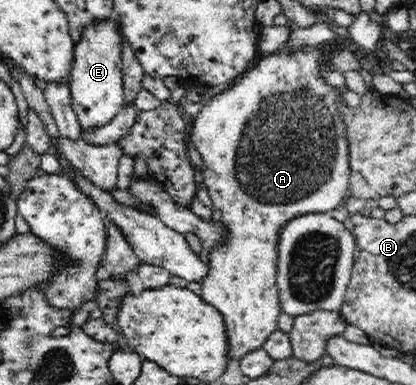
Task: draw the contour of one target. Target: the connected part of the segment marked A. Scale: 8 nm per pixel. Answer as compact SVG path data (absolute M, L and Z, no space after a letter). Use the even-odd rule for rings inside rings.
M326 42L315 45L301 46L293 51L275 50L273 53L260 57L248 70L244 78L238 78L230 85L230 89L222 91L220 94L208 99L203 108L194 116L194 126L189 137L194 144L194 148L202 154L204 158L204 182L208 189L208 194L214 202L214 206L222 212L222 224L226 228L224 240L212 248L210 252L210 272L203 278L201 298L214 306L221 312L225 320L226 335L229 336L230 359L239 360L250 351L259 350L266 343L269 335L277 330L277 323L281 311L281 292L278 291L277 272L277 244L280 241L280 232L293 218L300 217L306 213L330 213L336 206L342 205L350 186L350 157L347 156L347 140L343 132L342 117L339 116L338 109L334 106L334 93L330 90L330 85L321 76L328 70L324 62L328 52L334 48L335 43Z

